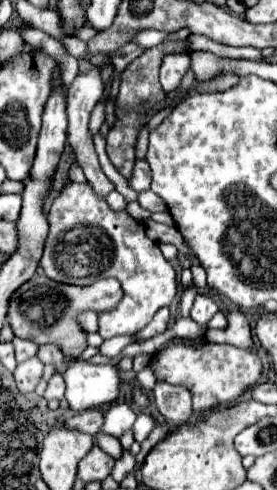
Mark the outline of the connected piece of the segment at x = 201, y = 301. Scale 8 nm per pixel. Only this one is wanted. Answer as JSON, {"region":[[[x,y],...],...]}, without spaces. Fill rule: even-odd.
{"region":[[[197,294],[195,296],[195,304],[191,308],[191,318],[199,324],[199,326],[207,326],[209,320],[213,318],[213,314],[217,312],[217,304],[209,298],[209,296],[203,296],[203,294]]]}

